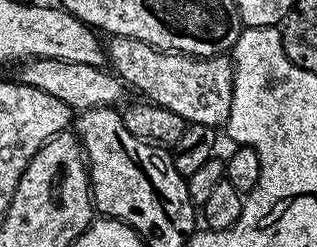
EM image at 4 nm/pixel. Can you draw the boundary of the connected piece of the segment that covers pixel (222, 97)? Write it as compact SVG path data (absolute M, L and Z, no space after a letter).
M117 35L107 40L106 59L121 83L127 85L131 90L133 87L134 90L141 91L144 94L141 96L147 102L170 109L170 113L178 113L178 117L182 117L185 124L197 123L215 128L227 124L228 103L232 99L231 58L224 55L214 55L210 59L200 59L196 55L181 55L179 51L160 51L154 45L146 45L146 41L128 39L125 35Z

